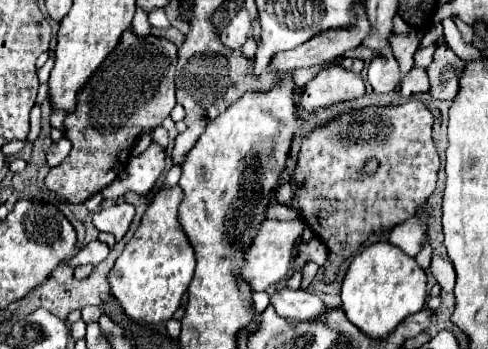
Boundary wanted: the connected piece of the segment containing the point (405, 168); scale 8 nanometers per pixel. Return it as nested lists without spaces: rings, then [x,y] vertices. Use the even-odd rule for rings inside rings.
[[[410,100],[398,106],[368,106],[338,114],[336,118],[328,120],[324,126],[308,132],[302,138],[298,164],[292,178],[288,180],[296,186],[294,198],[288,202],[288,206],[298,212],[298,216],[310,226],[314,236],[318,236],[328,248],[328,258],[324,264],[326,284],[332,284],[336,280],[338,270],[346,258],[368,246],[370,234],[382,236],[384,232],[390,232],[394,226],[414,216],[416,208],[424,204],[434,192],[440,162],[436,144],[432,140],[432,124],[434,118],[426,104],[420,100]],[[372,158],[378,160],[378,170],[374,174],[362,172],[362,168]]]

